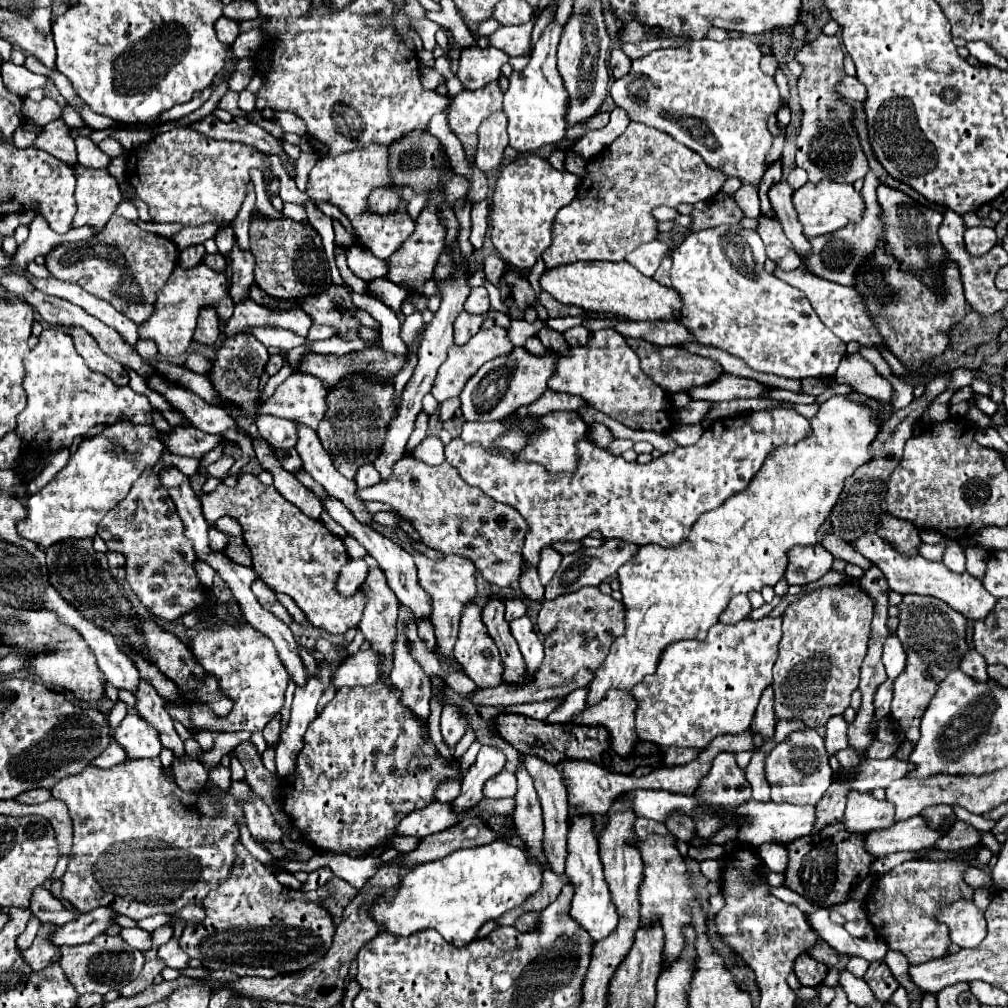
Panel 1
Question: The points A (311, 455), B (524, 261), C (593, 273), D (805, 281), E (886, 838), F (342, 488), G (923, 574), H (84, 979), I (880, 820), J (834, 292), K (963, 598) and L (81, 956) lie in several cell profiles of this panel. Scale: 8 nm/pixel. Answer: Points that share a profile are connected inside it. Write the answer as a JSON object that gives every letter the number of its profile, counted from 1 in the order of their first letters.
{"A":1,"B":2,"C":3,"D":4,"E":5,"F":1,"G":6,"H":7,"I":8,"J":4,"K":6,"L":7}

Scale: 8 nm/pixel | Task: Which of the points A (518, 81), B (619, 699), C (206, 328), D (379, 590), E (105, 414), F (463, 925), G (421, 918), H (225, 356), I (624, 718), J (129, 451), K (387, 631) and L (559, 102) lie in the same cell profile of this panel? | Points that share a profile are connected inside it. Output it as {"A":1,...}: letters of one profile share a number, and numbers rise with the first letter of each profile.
{"A":1,"B":2,"C":3,"D":4,"E":5,"F":6,"G":6,"H":7,"I":2,"J":8,"K":4,"L":1}

